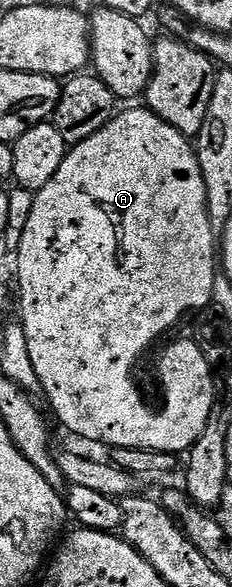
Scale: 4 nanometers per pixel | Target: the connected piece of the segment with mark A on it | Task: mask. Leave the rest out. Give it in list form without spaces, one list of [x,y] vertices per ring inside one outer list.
[[[148,108],[142,110],[126,110],[115,113],[114,118],[100,132],[88,136],[88,140],[67,149],[64,164],[60,164],[60,172],[48,180],[44,189],[37,191],[32,204],[32,216],[28,216],[28,228],[24,228],[24,236],[20,240],[20,248],[16,251],[18,258],[18,288],[16,284],[16,302],[22,305],[20,321],[28,340],[29,355],[33,367],[43,386],[45,400],[50,401],[54,414],[59,423],[71,430],[79,439],[87,438],[90,442],[103,442],[114,450],[128,448],[136,440],[137,445],[147,446],[149,450],[163,450],[169,454],[181,455],[189,451],[194,442],[204,432],[208,424],[208,416],[214,403],[214,376],[210,373],[210,362],[204,356],[201,345],[197,341],[174,342],[162,354],[162,367],[156,370],[160,379],[162,399],[168,409],[160,419],[153,421],[150,410],[142,407],[142,402],[135,397],[135,390],[126,381],[133,372],[131,363],[135,358],[147,353],[154,338],[167,333],[169,322],[175,321],[178,314],[187,306],[198,306],[207,298],[214,298],[214,270],[216,274],[216,234],[209,228],[203,230],[178,230],[178,214],[199,214],[202,220],[208,219],[206,207],[206,189],[204,176],[200,172],[198,156],[194,153],[191,139],[176,128],[172,128],[160,116],[156,116]]]

